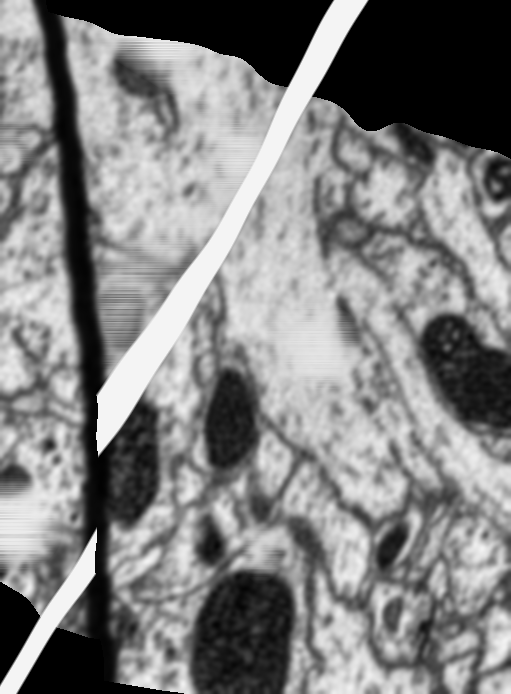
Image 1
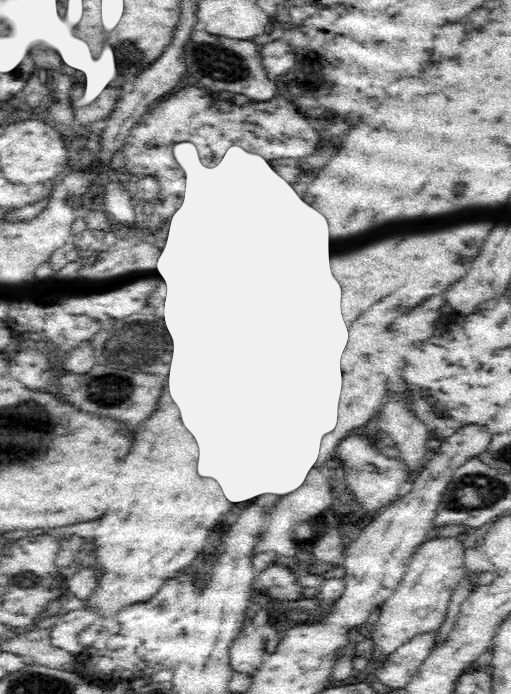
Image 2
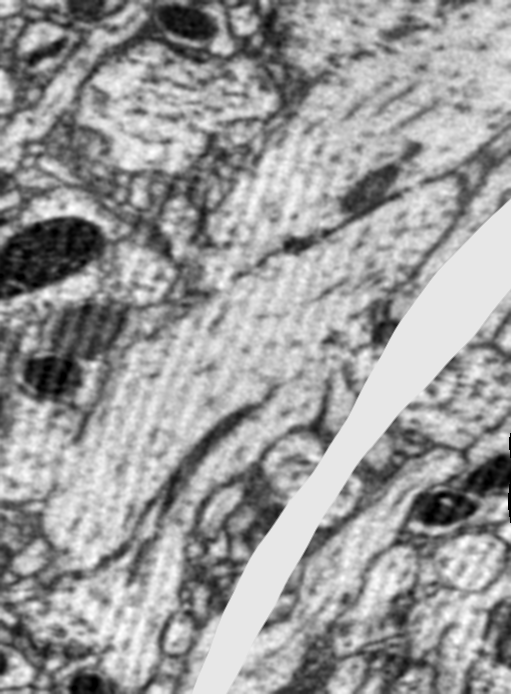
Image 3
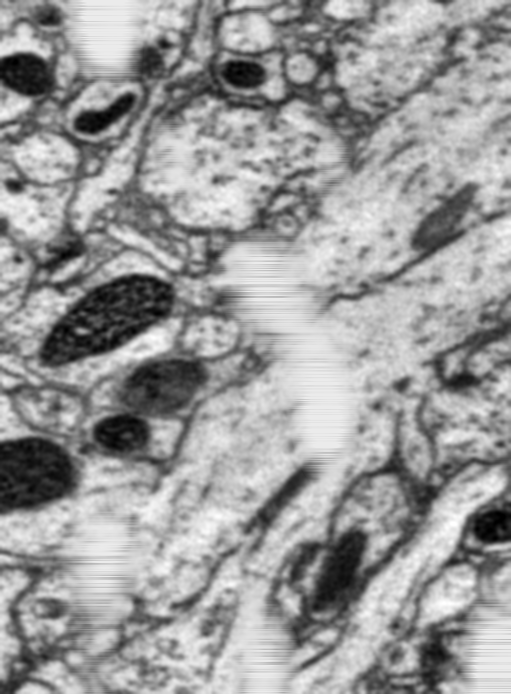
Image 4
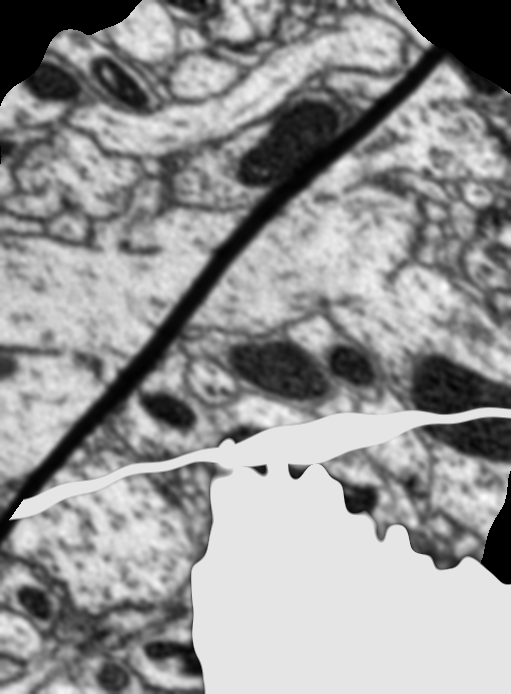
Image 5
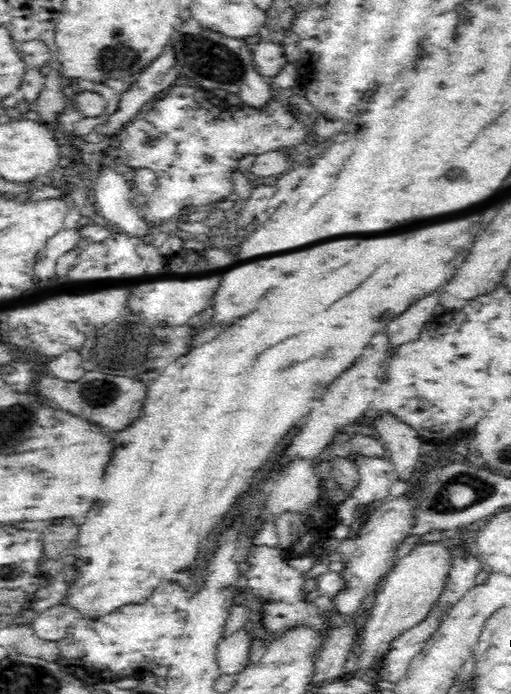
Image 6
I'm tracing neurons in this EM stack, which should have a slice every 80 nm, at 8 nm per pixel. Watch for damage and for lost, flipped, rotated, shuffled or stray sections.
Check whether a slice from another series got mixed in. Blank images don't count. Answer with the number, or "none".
none

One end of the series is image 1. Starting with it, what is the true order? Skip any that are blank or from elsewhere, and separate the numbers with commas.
1, 5, 4, 3, 2, 6

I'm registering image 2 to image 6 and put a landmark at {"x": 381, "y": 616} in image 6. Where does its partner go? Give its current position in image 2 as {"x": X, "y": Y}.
{"x": 382, "y": 616}

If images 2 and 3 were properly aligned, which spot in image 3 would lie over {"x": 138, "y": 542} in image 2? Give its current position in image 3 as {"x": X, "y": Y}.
{"x": 71, "y": 522}

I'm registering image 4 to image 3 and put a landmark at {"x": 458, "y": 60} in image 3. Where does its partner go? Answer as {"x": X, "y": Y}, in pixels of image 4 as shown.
{"x": 493, "y": 89}

